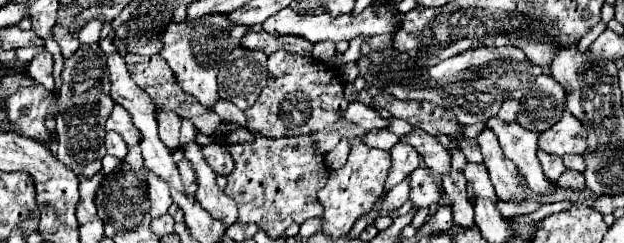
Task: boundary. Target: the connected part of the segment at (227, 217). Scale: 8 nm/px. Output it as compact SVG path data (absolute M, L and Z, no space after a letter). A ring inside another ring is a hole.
M190 142L188 146L182 148L184 156L192 162L198 176L198 190L196 190L198 202L212 218L220 220L224 226L232 226L238 218L238 206L216 186L216 172L206 164L202 156L202 146Z

